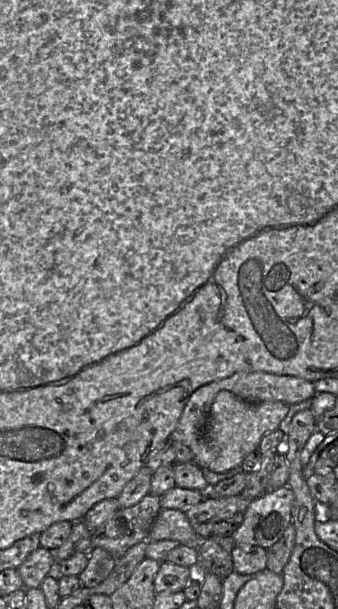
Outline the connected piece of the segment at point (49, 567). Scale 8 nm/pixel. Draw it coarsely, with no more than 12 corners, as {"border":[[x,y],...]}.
{"border":[[38,547],[17,568],[24,589],[39,588],[55,571],[50,550]]}

